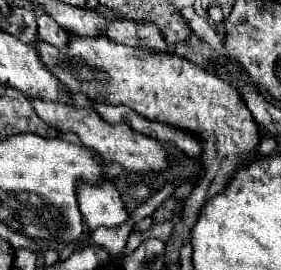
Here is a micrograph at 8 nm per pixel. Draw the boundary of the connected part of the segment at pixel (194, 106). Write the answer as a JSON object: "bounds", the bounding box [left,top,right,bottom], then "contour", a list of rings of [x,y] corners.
{"bounds":[33,31,259,251],"contour":[[[67,31],[67,35],[69,35],[69,41],[67,41],[67,47],[63,47],[63,49],[57,49],[51,43],[45,43],[41,39],[35,39],[33,47],[35,47],[43,67],[47,67],[59,79],[61,87],[69,95],[75,97],[75,95],[81,93],[91,103],[127,105],[135,113],[139,113],[139,115],[143,115],[143,117],[147,117],[151,121],[161,121],[161,123],[169,123],[173,127],[189,129],[195,135],[199,135],[199,139],[203,141],[203,163],[205,163],[203,179],[205,181],[201,181],[193,189],[193,193],[189,195],[187,209],[185,209],[185,219],[181,223],[175,223],[175,235],[169,239],[173,249],[179,251],[181,249],[181,239],[187,239],[187,235],[189,235],[187,225],[191,225],[197,219],[199,207],[225,187],[225,183],[239,169],[239,165],[249,163],[253,159],[255,147],[259,143],[259,127],[257,127],[251,111],[245,107],[239,93],[229,83],[225,83],[223,79],[219,79],[213,73],[207,73],[203,67],[197,67],[197,65],[189,63],[187,59],[179,57],[177,53],[151,53],[151,51],[145,51],[145,49],[139,49],[139,47],[129,47],[129,45],[123,45],[123,43],[115,43],[107,35],[81,37],[81,35],[71,33],[71,31]]]}

